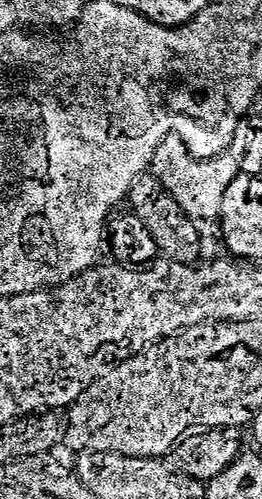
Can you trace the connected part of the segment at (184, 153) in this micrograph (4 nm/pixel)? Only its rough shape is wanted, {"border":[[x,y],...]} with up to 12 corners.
{"border":[[170,134],[151,172],[194,223],[216,223],[239,173]]}

